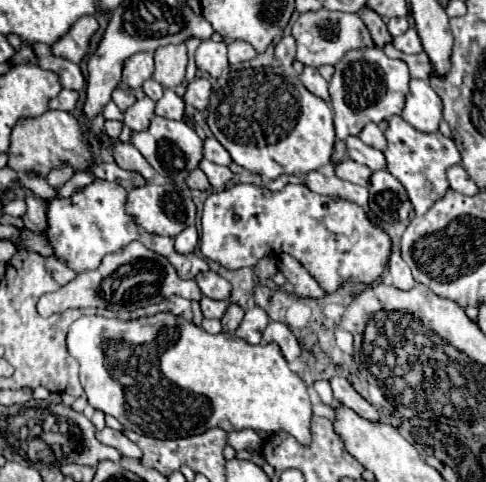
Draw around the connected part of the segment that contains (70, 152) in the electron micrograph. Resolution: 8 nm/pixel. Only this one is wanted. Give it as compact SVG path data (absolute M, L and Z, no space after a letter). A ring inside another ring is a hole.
M48 110L36 118L18 120L12 130L10 148L8 148L8 166L16 172L36 172L46 176L52 168L62 162L70 162L76 170L86 170L90 166L90 146L84 140L76 118L64 110Z

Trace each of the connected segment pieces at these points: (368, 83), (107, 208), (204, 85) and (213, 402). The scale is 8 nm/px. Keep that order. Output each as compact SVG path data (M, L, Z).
M376 46L346 52L344 58L334 64L334 74L328 82L330 104L334 108L336 142L344 142L350 134L358 134L368 122L382 122L394 114L400 114L408 92L408 82L408 66L402 60L388 58L384 50Z
M96 180L94 184L86 186L86 190L72 194L70 198L54 198L52 204L48 204L48 228L44 230L50 246L54 248L54 254L66 262L68 268L74 272L84 272L90 268L96 268L100 260L110 254L122 250L126 244L138 240L152 252L168 258L168 262L176 268L180 278L194 278L198 272L206 272L208 264L204 258L198 258L196 254L178 254L174 250L174 240L166 236L156 236L144 232L132 216L124 210L126 202L126 190L116 182Z
M194 78L188 82L184 92L184 102L194 106L196 110L206 110L208 98L210 98L210 82L204 78Z
M158 312L136 320L82 316L70 326L66 348L80 364L80 382L88 396L88 404L100 408L104 414L112 414L124 428L138 434L164 440L202 434L218 426L226 432L242 428L268 432L284 430L302 444L310 442L312 404L306 384L288 368L276 344L252 346L228 332L212 336L194 322L186 322L170 312Z

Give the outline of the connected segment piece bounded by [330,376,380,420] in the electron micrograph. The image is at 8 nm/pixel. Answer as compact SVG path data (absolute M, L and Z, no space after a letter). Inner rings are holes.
M334 376L334 378L330 378L330 386L332 386L332 390L334 390L334 398L336 398L340 404L352 408L352 410L354 410L356 414L360 414L362 418L378 420L378 416L380 416L378 410L376 410L370 402L366 402L366 400L354 390L354 386L352 386L346 378Z

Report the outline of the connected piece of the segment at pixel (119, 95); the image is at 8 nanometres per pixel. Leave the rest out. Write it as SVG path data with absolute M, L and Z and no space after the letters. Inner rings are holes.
M114 90L112 92L112 100L116 102L116 106L124 112L126 108L130 108L136 102L136 96L130 90Z

